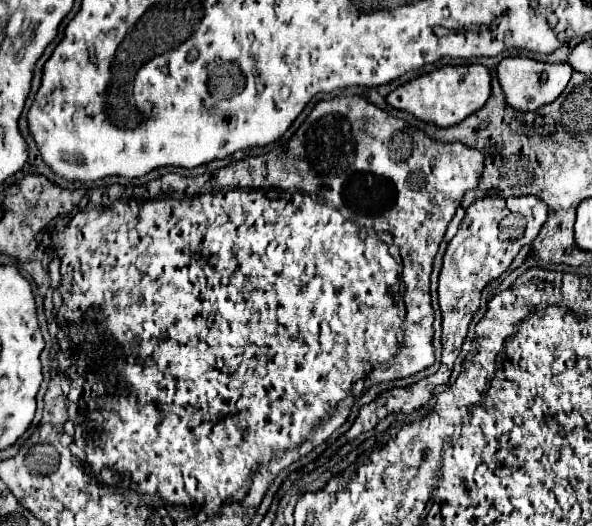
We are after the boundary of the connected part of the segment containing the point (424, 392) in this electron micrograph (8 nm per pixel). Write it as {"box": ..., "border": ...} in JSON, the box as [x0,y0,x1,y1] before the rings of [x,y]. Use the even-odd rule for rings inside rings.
{"box":[382,197,548,415],"border":[[[486,197],[476,201],[468,207],[458,233],[450,241],[442,271],[440,271],[440,309],[442,309],[442,365],[436,377],[428,377],[422,383],[412,385],[410,389],[392,389],[390,393],[382,395],[384,409],[392,413],[406,413],[414,415],[420,407],[428,405],[436,385],[446,385],[452,373],[452,363],[460,353],[460,347],[466,339],[468,325],[478,311],[480,295],[486,285],[490,285],[494,279],[498,279],[514,261],[518,251],[524,245],[530,245],[538,233],[540,227],[546,223],[548,207],[544,201],[536,197],[516,197],[516,199],[502,199],[502,197]],[[410,393],[410,397],[408,397]]]}

